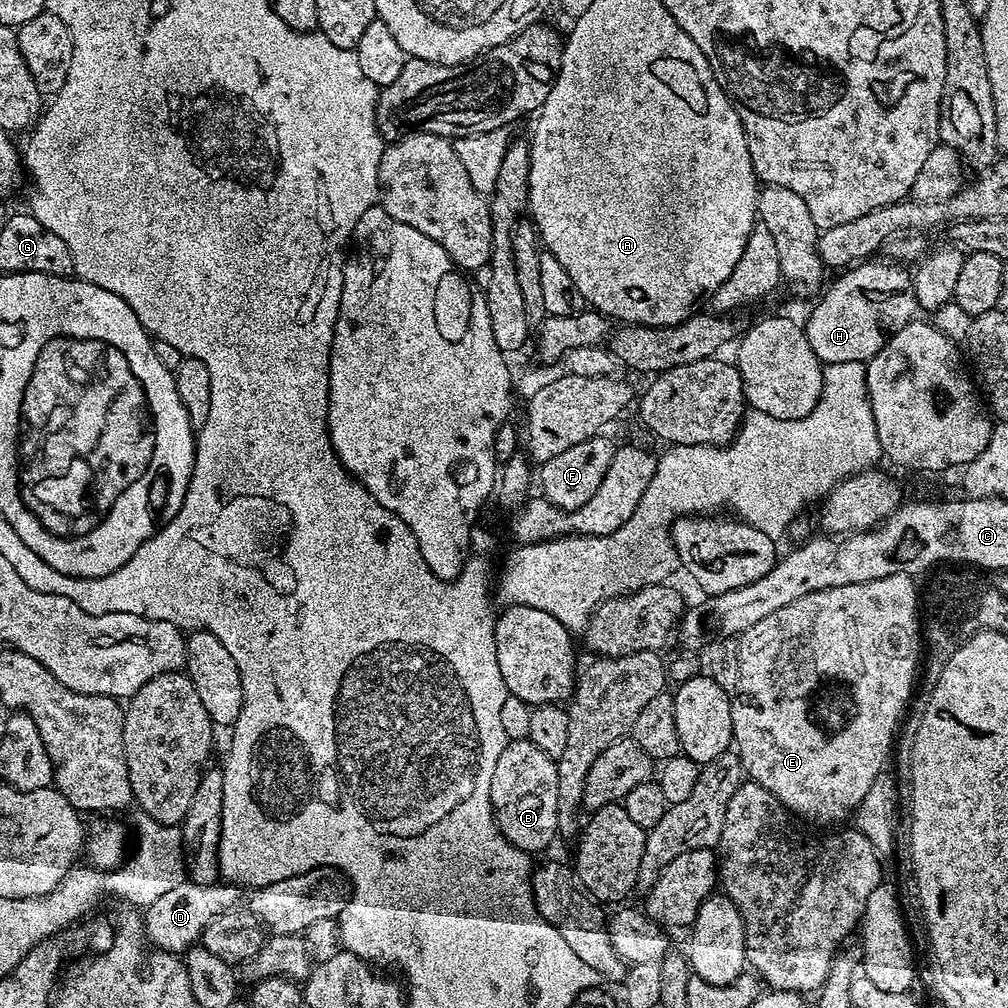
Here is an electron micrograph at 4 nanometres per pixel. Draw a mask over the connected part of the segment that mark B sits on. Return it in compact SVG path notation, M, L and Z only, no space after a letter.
M530 739L509 740L490 777L490 802L500 833L514 846L529 854L550 847L560 827L556 762Z

